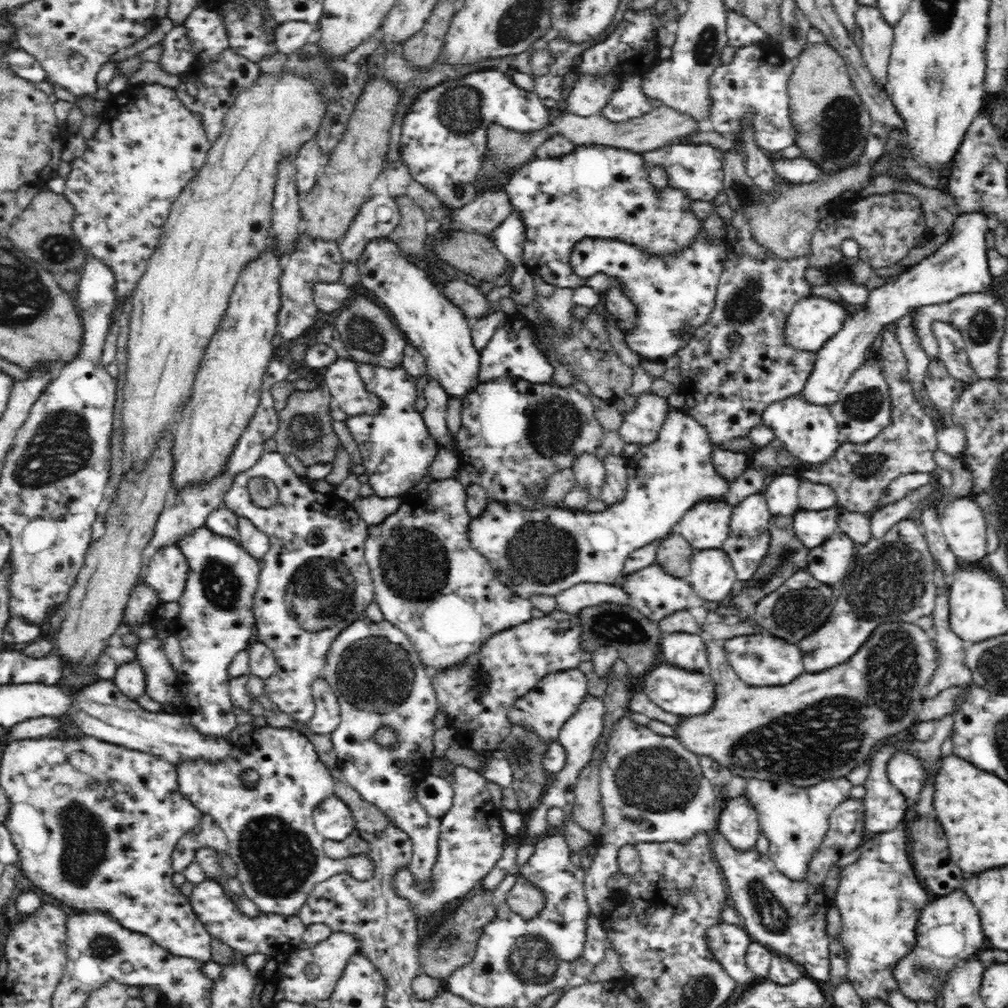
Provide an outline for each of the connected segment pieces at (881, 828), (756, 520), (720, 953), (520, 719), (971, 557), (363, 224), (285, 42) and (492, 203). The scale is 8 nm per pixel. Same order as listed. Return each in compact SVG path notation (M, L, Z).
M890 742L886 747L882 747L879 751L876 751L870 759L872 768L870 768L868 779L863 785L866 788L866 795L863 797L865 806L863 829L867 836L894 830L894 827L898 826L898 823L906 816L906 810L908 810L907 799L898 790L894 789L894 786L888 781L887 776L888 760L890 760L894 754L898 753L900 753L900 751L896 751L893 742Z
M764 492L748 495L742 499L742 502L736 503L732 507L730 536L721 549L730 557L738 582L747 581L754 578L762 560L768 554L771 540L769 525L773 515L768 509L768 501L764 497Z
M726 922L708 930L708 942L714 959L722 963L726 973L736 979L742 987L759 981L747 967L745 959L751 941L744 928Z
M578 668L548 674L529 693L512 702L507 710L510 727L522 727L540 738L542 745L554 745L559 741L563 727L578 713L588 695L586 684L586 677Z
M958 496L940 514L940 525L946 544L963 564L980 562L986 550L986 518L976 501Z
M378 194L364 202L358 216L350 224L342 244L339 245L344 264L358 260L370 239L389 237L399 220L400 213L394 197Z
M288 21L276 28L274 45L276 51L283 56L298 52L312 34L312 24L302 21Z
M504 189L494 190L482 194L470 204L455 209L449 226L466 233L480 232L479 228L491 233L511 212L511 204Z

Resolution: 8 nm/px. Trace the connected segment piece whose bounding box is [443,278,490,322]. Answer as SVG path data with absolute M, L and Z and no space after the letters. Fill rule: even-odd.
M460 279L450 282L449 286L444 287L444 296L471 321L482 319L484 314L488 314L490 303L487 297L476 287L473 287Z

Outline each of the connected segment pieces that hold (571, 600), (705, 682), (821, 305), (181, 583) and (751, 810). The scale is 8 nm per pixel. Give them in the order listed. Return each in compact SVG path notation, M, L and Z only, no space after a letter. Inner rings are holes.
M582 582L555 596L556 609L570 614L579 614L587 606L607 602L618 606L631 606L630 595L616 584L604 582Z
M660 660L648 674L644 676L644 692L648 697L658 703L658 706L671 714L688 717L702 717L709 714L716 700L716 690L711 677L708 674L686 672L682 668L670 666Z
M810 295L800 300L788 314L782 331L783 342L799 352L816 353L835 333L840 332L852 311L844 303L832 302Z
M168 546L147 555L141 580L150 583L165 603L178 602L184 593L188 574L188 560L180 547Z
M740 794L732 800L725 800L716 831L739 850L750 850L759 835L758 825L756 807L746 794Z

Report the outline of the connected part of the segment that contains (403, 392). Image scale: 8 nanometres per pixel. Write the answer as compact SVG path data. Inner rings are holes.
M358 363L360 375L368 390L374 391L380 396L384 403L384 410L380 410L376 416L360 414L358 416L348 416L345 420L349 432L352 434L362 456L362 465L368 475L368 483L374 487L378 497L398 497L406 493L410 487L414 486L419 480L428 476L432 462L438 456L439 443L432 437L428 430L422 413L414 408L416 398L418 398L418 388L416 388L417 378L409 374L400 365L397 367L385 367L374 365L374 363Z

